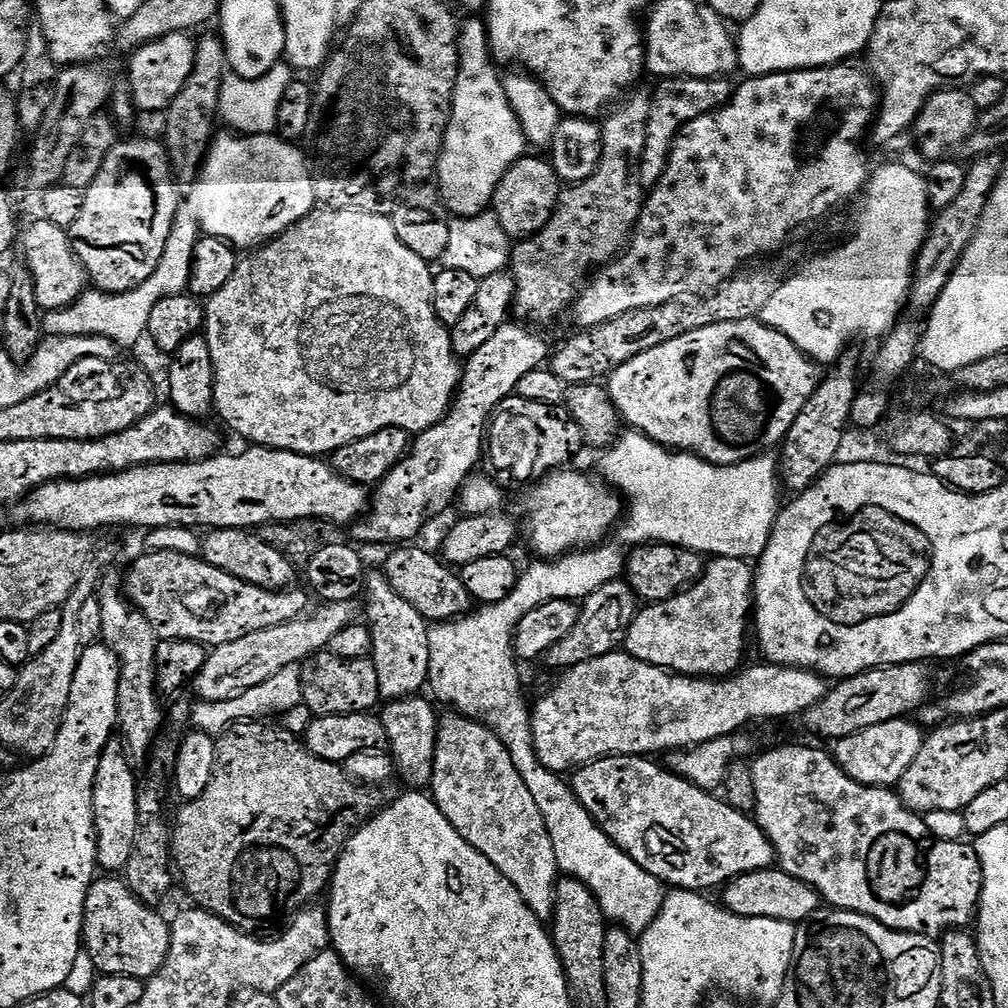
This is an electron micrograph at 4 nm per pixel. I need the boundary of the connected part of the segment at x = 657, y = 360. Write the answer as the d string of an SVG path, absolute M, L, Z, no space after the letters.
M759 319L739 320L738 322L722 322L714 326L702 326L702 330L690 330L690 334L682 334L682 338L674 338L674 342L662 342L662 346L654 346L654 350L646 350L638 354L638 358L630 358L630 362L618 366L618 370L614 370L611 376L607 377L606 387L623 423L633 424L640 431L637 433L643 434L654 443L662 444L669 450L693 453L699 459L709 460L712 464L741 464L747 460L753 460L755 456L771 453L773 451L771 448L779 449L788 439L788 431L794 426L794 422L822 383L822 375L820 376L816 368L819 368L817 361L807 356L794 342L790 342L786 334L782 334Z

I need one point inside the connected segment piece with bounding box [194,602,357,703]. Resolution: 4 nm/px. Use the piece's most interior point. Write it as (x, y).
(229, 670)

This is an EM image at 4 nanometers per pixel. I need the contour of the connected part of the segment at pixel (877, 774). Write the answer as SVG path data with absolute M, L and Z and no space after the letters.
M901 718L882 722L878 726L870 726L858 734L835 741L834 760L841 764L837 765L845 776L852 777L859 784L895 785L906 774L906 770L910 770L910 766L916 761L916 755L920 753L922 735L910 721L911 719Z

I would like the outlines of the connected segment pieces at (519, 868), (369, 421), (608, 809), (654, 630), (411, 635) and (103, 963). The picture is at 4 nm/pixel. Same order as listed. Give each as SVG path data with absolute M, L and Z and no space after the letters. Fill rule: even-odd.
M451 715L439 721L430 795L462 838L510 878L532 911L541 918L551 917L561 871L539 802L530 794L508 747L491 728L466 716Z
M343 206L344 208L324 208L321 207L319 210L313 210L309 216L302 218L294 226L287 228L281 236L276 237L275 240L263 245L255 253L256 261L252 264L252 269L243 276L243 274L237 275L235 278L229 280L228 285L222 289L218 294L219 299L224 299L224 304L228 308L224 308L220 312L220 316L224 319L224 345L218 348L218 412L220 410L220 416L241 436L242 439L248 440L249 445L259 446L261 448L277 448L278 450L286 450L287 452L297 452L303 456L315 456L317 458L327 457L329 454L338 451L342 446L347 444L353 444L370 436L372 434L378 434L382 430L387 428L400 428L404 432L409 434L419 434L425 432L426 429L434 427L435 424L439 424L444 419L444 415L440 412L440 408L428 408L432 404L432 392L428 388L428 392L422 392L420 394L420 386L410 386L410 384L416 384L416 378L420 376L420 370L418 370L418 352L416 352L416 338L420 336L428 336L428 334L436 334L436 336L442 336L442 338L454 338L453 333L449 331L447 327L442 323L439 316L436 315L436 306L434 303L434 297L436 294L436 281L434 279L434 272L432 274L429 261L425 260L411 244L408 243L407 239L396 229L396 224L391 220L391 215L382 212L367 212L364 208L353 208L351 206ZM388 388L390 394L378 394L374 396L376 390L384 390Z
M607 756L575 769L570 780L572 790L585 810L638 866L676 890L719 889L735 876L747 872L763 872L773 867L777 859L776 849L751 815L743 816L735 812L726 801L719 800L716 794L697 788L663 763L655 764L654 761L647 756ZM625 776L628 778L622 789L612 786L612 778L622 780Z
M717 556L707 561L700 579L691 588L668 600L641 607L632 619L623 651L647 664L693 678L728 678L739 673L744 660L744 639L750 636L750 613L754 608L754 568L747 560Z
M383 587L377 590L372 600L371 659L380 679L380 695L385 701L391 702L415 697L421 691L419 688L429 683L433 671L432 638L429 621L424 619L424 615L410 602L396 595L391 587Z
M104 879L108 880L93 880L86 894L82 937L86 956L92 959L97 973L105 976L126 974L130 978L147 982L160 973L168 957L172 945L169 921L164 921L157 909L143 904L123 879Z

